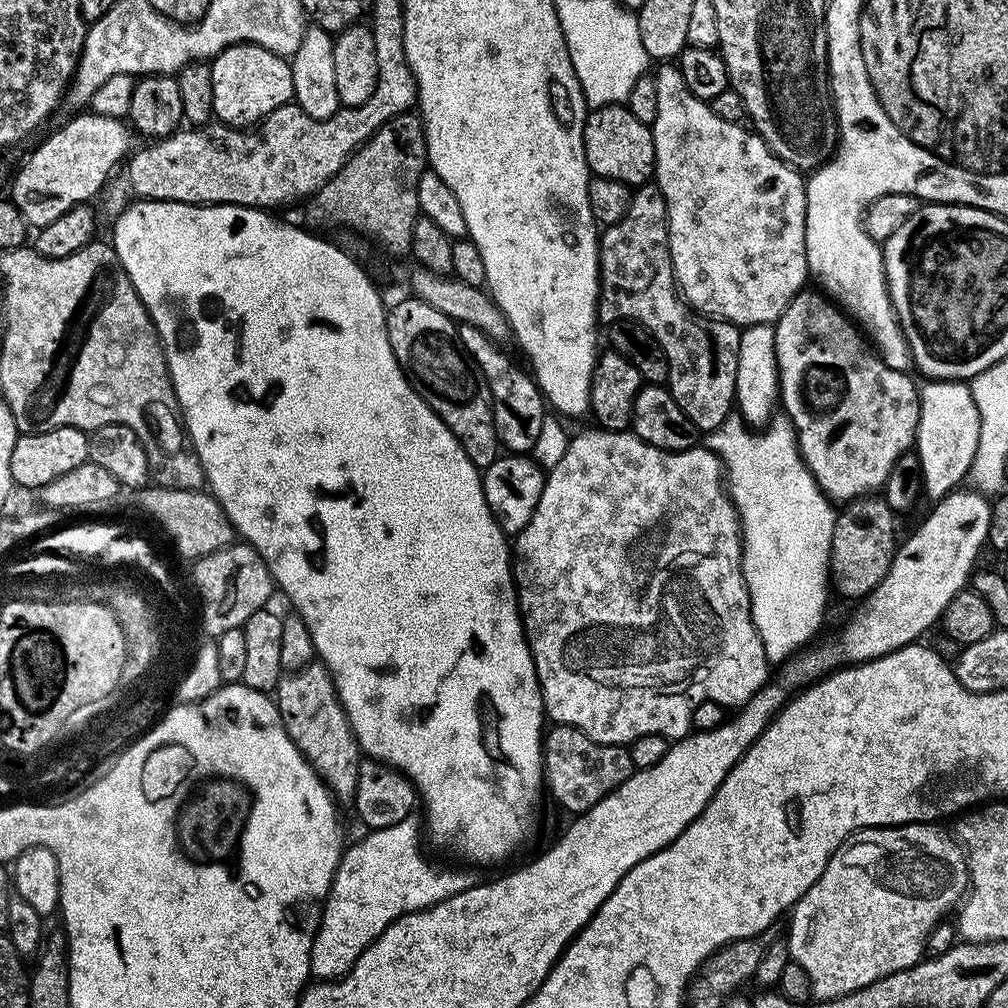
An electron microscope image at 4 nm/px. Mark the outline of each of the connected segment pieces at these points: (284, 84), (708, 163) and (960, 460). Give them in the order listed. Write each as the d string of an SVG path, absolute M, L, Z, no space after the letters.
M235 44L213 56L213 117L237 130L259 125L283 104L293 103L294 74L287 59L257 44Z
M664 62L657 68L660 69L655 69L654 75L658 82L658 118L654 118L654 122L650 125L656 155L654 182L662 190L668 211L668 245L677 289L688 307L705 318L726 320L729 324L737 326L772 324L786 310L788 303L802 291L805 287L804 279L807 281L810 276L806 258L806 238L804 237L806 230L805 177L797 169L790 167L785 160L778 159L768 148L768 143L762 137L757 136L755 131L749 130L743 123L735 124L726 122L726 118L718 118L718 114L714 114L709 101L698 99L689 90L675 63Z
M928 380L919 385L920 417L914 451L920 457L925 497L935 502L965 483L974 454L978 450L980 415L972 389L958 380Z

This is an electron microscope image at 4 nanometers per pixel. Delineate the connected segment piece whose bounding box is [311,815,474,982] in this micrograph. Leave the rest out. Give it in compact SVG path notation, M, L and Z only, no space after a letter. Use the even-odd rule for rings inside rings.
M415 815L406 817L402 822L398 822L398 826L386 826L385 828L373 828L361 838L357 844L349 843L344 849L344 853L340 856L340 865L336 868L336 873L332 879L332 885L328 891L328 896L322 902L320 924L316 929L315 940L311 946L311 972L315 979L322 982L330 980L339 980L341 976L347 976L348 972L358 962L358 958L366 950L366 946L370 946L380 935L386 930L386 926L393 924L399 916L405 916L411 912L421 912L427 908L432 908L438 902L450 899L454 894L462 894L466 889L472 887L474 877L468 872L463 872L460 868L435 868L430 861L424 857L424 848L420 845L420 828L422 832L422 824L416 821Z

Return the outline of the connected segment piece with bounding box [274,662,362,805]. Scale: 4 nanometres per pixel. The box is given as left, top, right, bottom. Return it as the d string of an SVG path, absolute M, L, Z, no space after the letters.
M313 662L297 672L284 672L274 699L278 714L286 726L286 734L290 734L290 742L298 746L308 765L316 771L333 797L341 805L351 805L356 799L356 779L362 753L328 667L323 662Z

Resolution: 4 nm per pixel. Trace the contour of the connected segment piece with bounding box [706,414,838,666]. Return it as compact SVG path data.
M739 414L726 417L722 426L718 426L713 432L707 433L706 447L719 458L726 473L726 484L729 496L731 496L736 512L740 516L740 526L744 537L744 557L742 558L742 570L746 578L746 586L750 594L750 606L752 607L752 621L762 638L762 646L768 655L768 663L772 666L780 666L789 658L797 655L798 650L803 649L809 642L817 639L816 631L824 620L824 607L828 604L828 584L830 588L830 561L832 559L832 539L834 538L834 526L838 515L833 501L824 495L818 482L810 474L810 470L804 464L800 456L800 447L796 444L796 430L792 427L791 420L787 418L773 418L768 421L763 430L753 430L744 423Z

